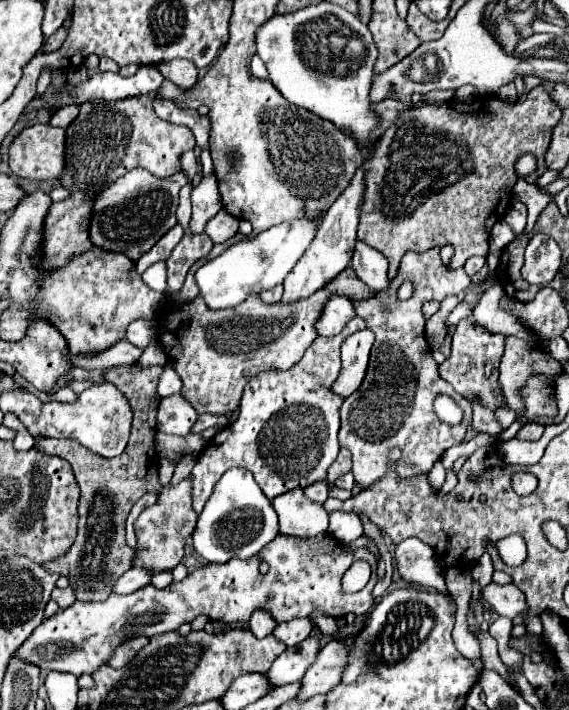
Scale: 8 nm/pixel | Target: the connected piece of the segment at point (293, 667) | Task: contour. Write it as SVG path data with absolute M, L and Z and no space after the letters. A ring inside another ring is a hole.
M317 635L307 637L305 641L301 641L295 647L287 647L279 655L279 659L275 659L271 669L267 671L267 677L273 681L273 687L299 681L303 677L303 673L307 673L307 669L315 663L319 649L321 649L321 645L319 645Z

